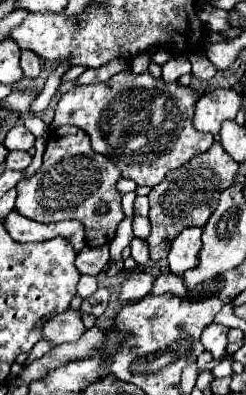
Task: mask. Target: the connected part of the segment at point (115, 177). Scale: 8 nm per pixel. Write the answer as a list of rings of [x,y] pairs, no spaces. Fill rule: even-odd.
[[[62,126],[50,132],[40,170],[16,184],[16,212],[36,222],[58,222],[66,218],[80,220],[86,228],[86,244],[104,246],[114,240],[116,226],[124,218],[120,204],[122,194],[116,188],[120,178],[122,172],[110,158],[90,152],[90,138],[84,130],[78,130],[76,126]],[[82,174],[84,180],[80,180]],[[100,204],[108,206],[106,214],[98,212]]]

